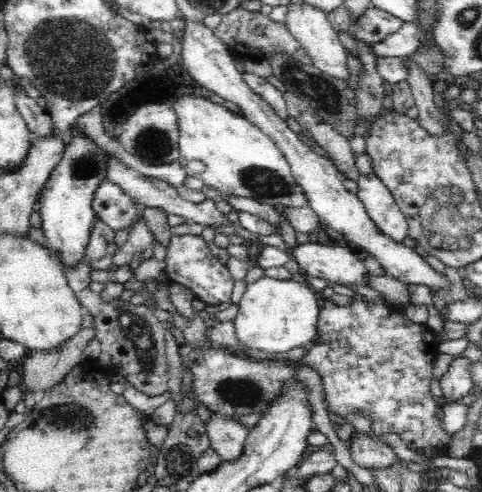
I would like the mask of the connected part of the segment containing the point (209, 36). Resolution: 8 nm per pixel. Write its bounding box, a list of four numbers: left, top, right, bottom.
[183,20,451,293]

